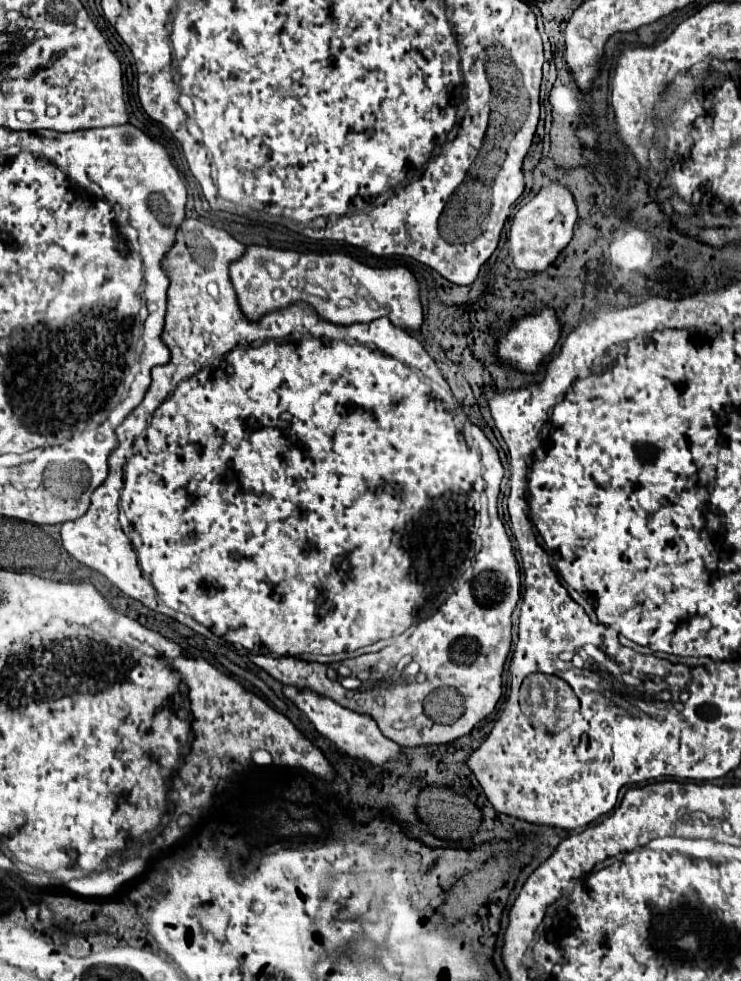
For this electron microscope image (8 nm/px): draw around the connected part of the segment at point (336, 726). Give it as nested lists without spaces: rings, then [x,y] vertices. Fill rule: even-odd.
[[[284,686],[284,694],[308,716],[308,720],[316,726],[316,730],[324,738],[328,738],[330,742],[334,742],[348,756],[368,760],[374,766],[384,766],[386,762],[392,762],[392,760],[400,760],[402,758],[402,748],[396,742],[392,742],[390,738],[386,738],[384,734],[380,734],[380,728],[376,726],[376,722],[370,716],[364,716],[364,714],[352,712],[348,708],[342,708],[334,700],[322,698],[322,696],[314,694],[314,692],[310,692],[310,690],[298,692],[292,686]]]

